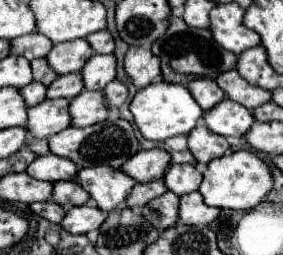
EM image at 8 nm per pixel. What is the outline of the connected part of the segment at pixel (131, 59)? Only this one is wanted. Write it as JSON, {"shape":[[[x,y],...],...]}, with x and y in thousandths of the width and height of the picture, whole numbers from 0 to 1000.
{"shape":[[[459,184],[438,224],[438,271],[466,302],[473,333],[516,341],[565,310],[565,224],[551,224],[530,192],[502,184]]]}

